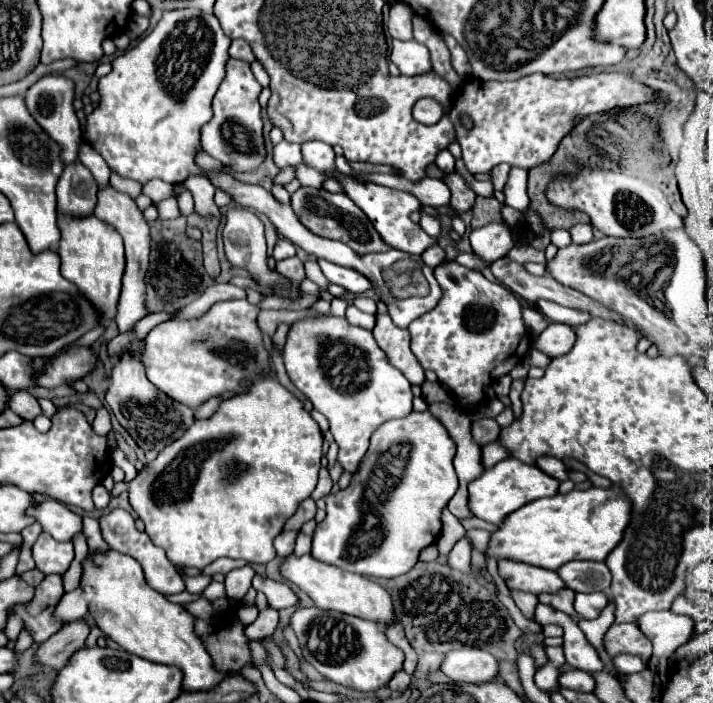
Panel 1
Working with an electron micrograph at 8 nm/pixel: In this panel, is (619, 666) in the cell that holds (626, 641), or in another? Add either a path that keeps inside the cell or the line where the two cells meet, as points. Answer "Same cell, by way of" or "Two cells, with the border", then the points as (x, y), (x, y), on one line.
Two cells, with the border (611, 659), (614, 659), (615, 655), (629, 654), (639, 656), (640, 658), (642, 658), (642, 660), (644, 660), (645, 663), (647, 663)

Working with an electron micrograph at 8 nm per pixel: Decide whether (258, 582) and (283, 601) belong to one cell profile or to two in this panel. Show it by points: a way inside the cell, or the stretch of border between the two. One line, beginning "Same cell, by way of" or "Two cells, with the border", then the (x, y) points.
Same cell, by way of (269, 589)

